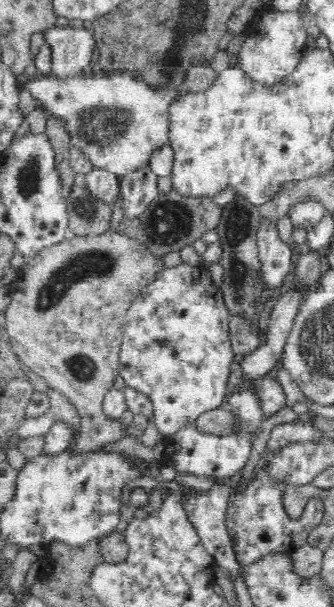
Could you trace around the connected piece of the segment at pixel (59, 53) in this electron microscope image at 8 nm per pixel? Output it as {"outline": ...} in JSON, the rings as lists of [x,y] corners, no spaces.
{"outline":[[[52,25],[42,32],[52,54],[49,76],[59,79],[72,77],[81,74],[84,67],[93,63],[95,44],[88,29]]]}

